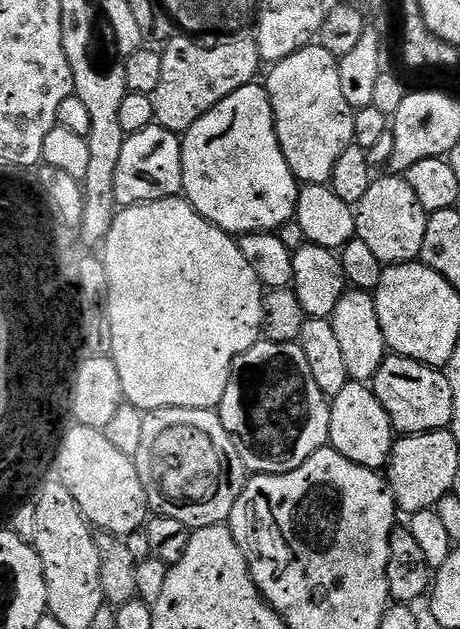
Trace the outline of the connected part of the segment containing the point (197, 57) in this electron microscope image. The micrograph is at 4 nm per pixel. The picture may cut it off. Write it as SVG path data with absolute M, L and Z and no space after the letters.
M251 35L241 38L240 41L227 41L224 45L211 45L208 49L203 45L198 45L195 42L198 40L192 39L190 36L178 36L173 38L167 46L162 46L161 83L157 83L157 91L150 94L150 99L153 103L155 121L161 127L182 135L189 127L193 127L193 123L197 123L197 119L201 119L201 115L205 115L214 105L221 103L221 99L233 95L233 91L237 91L241 87L252 84L258 78L255 76L259 73L261 58L254 36Z

